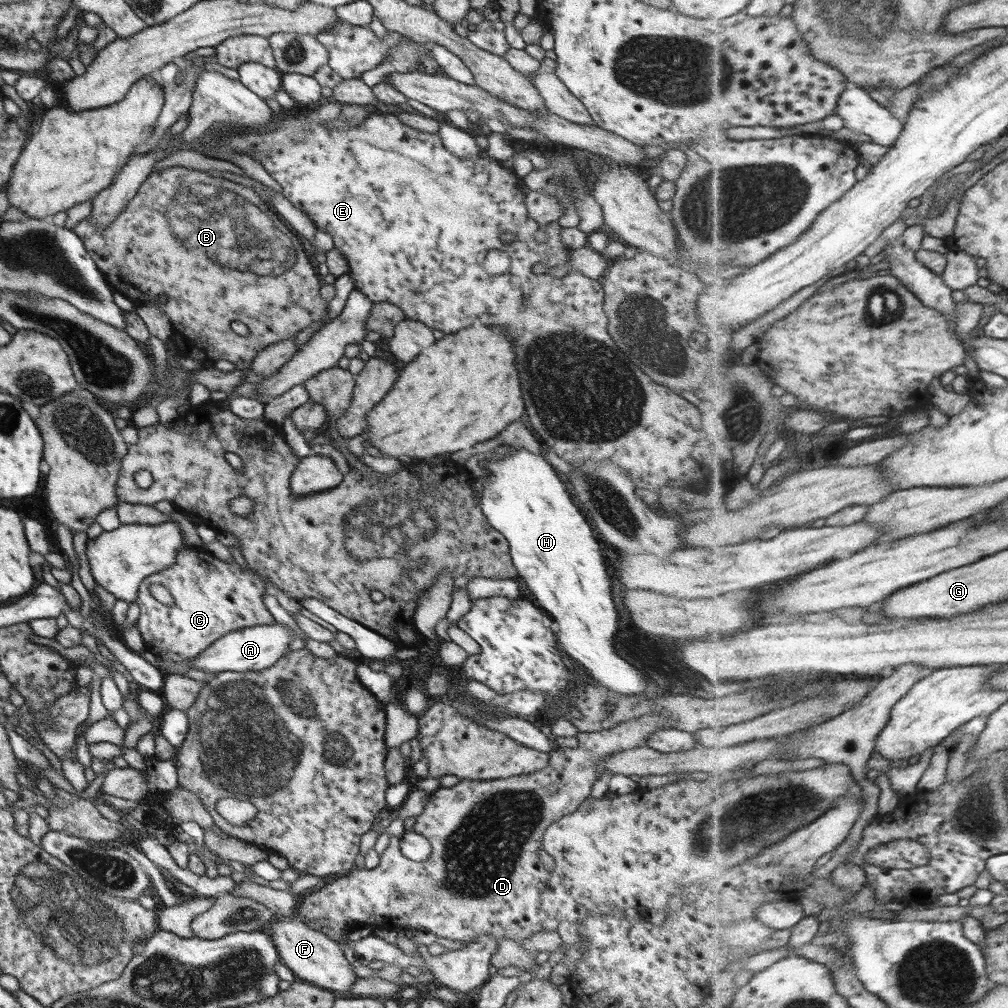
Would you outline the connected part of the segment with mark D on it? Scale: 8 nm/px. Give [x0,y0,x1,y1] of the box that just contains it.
[296,713,670,944]

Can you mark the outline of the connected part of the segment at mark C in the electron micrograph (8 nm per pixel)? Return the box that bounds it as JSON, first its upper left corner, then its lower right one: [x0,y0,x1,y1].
[137,548,275,663]

